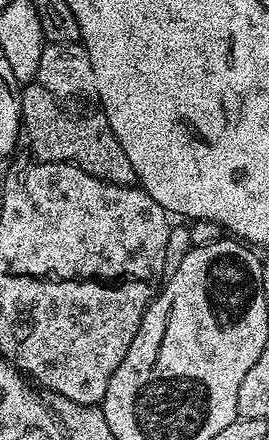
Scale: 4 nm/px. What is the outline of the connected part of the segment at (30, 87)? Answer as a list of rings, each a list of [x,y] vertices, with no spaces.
[[[38,82],[22,85],[19,101],[21,102],[21,132],[25,144],[31,147],[30,155],[36,161],[45,164],[75,164],[85,174],[93,174],[107,184],[136,183],[135,171],[129,163],[121,142],[113,134],[109,122],[102,114],[64,114],[58,102]]]

